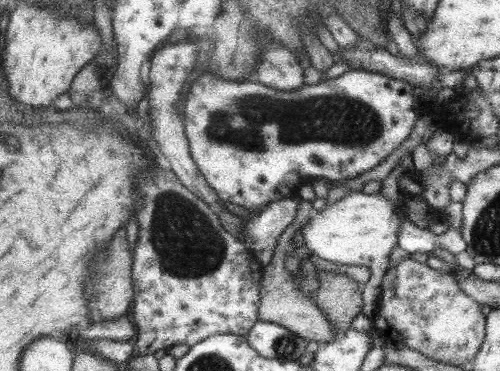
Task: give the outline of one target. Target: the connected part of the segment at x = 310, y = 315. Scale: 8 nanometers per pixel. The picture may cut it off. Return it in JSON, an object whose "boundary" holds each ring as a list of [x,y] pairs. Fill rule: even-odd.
{"boundary":[[[273,252],[271,261],[262,266],[261,296],[258,305],[258,320],[265,322],[275,322],[276,325],[285,327],[288,331],[306,341],[331,341],[335,338],[335,330],[332,330],[326,314],[315,304],[313,296],[309,297],[295,284],[293,276],[283,268],[285,257],[279,257]]]}

